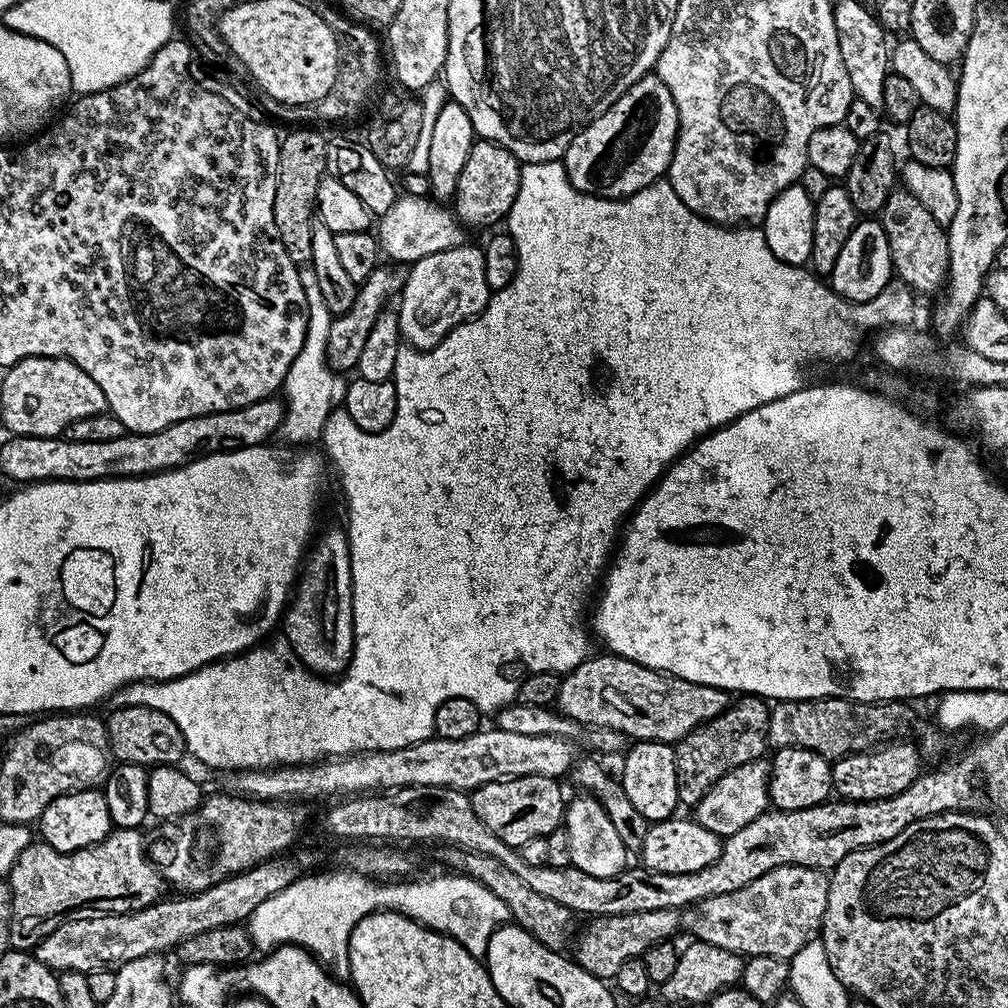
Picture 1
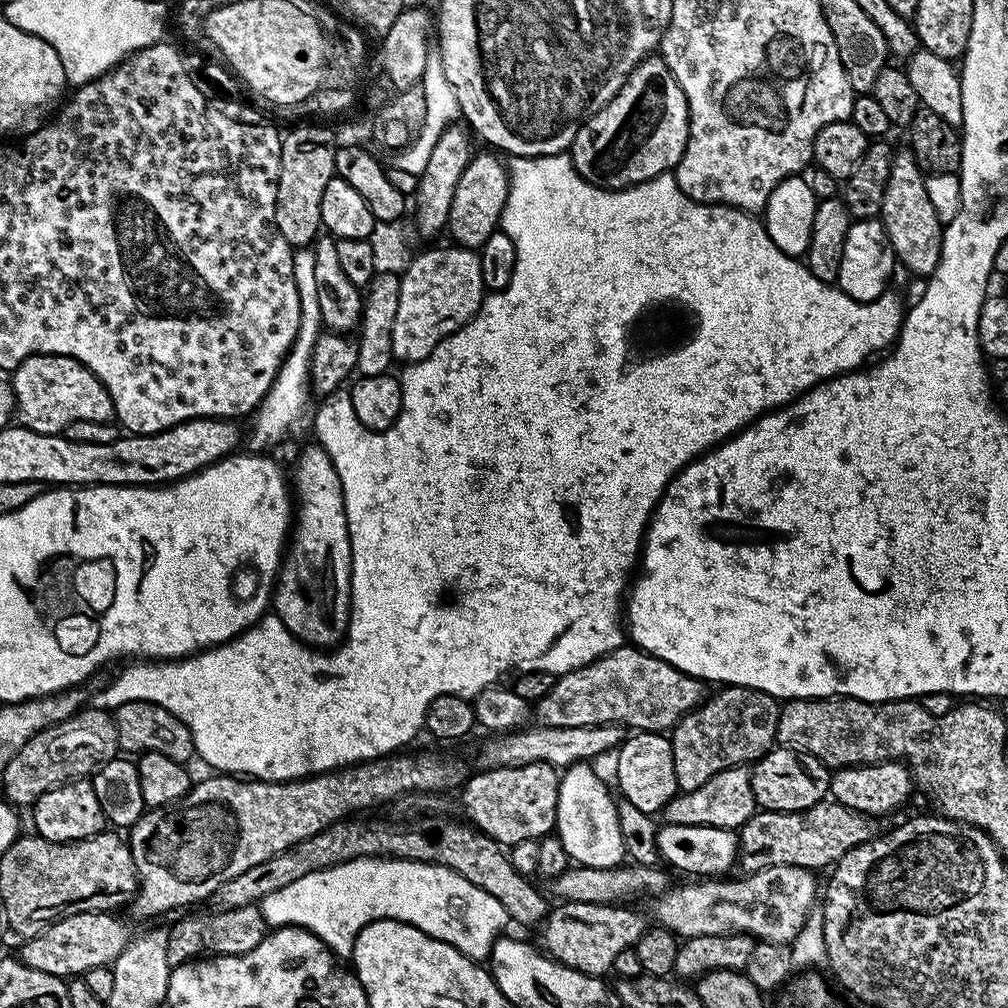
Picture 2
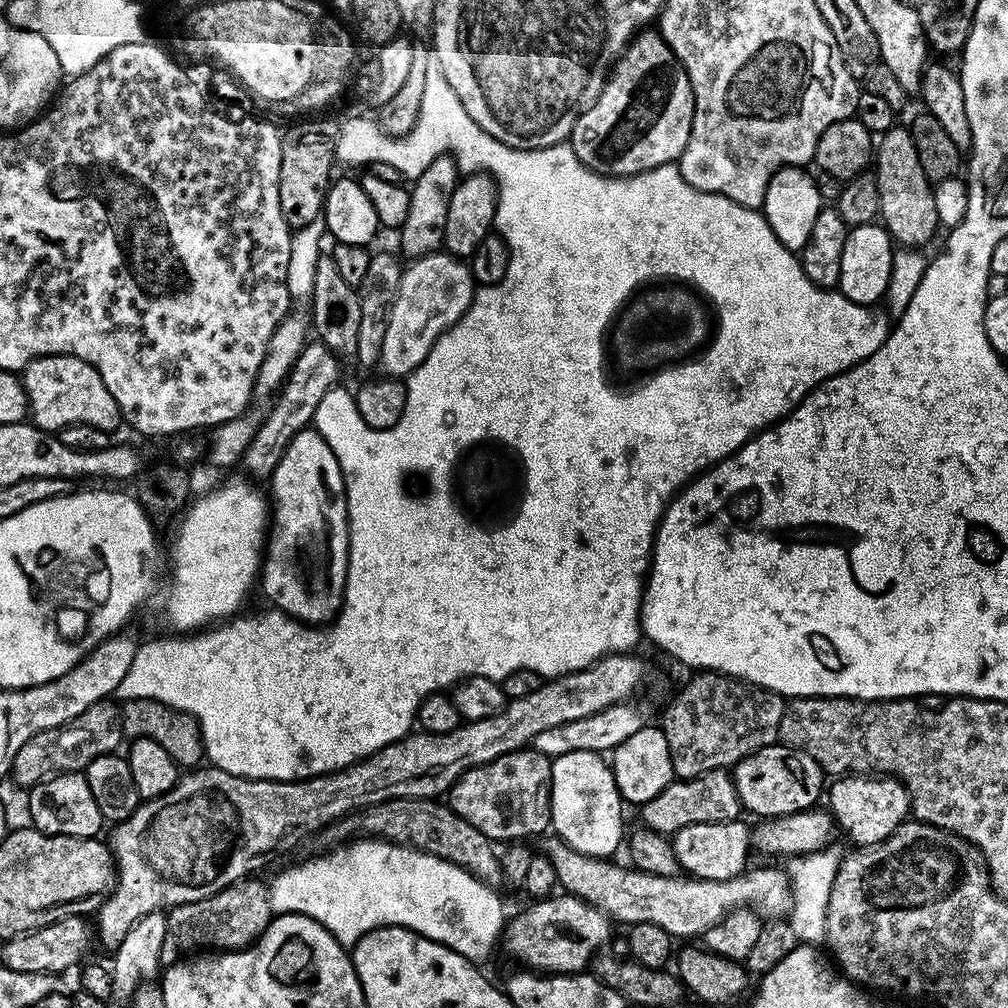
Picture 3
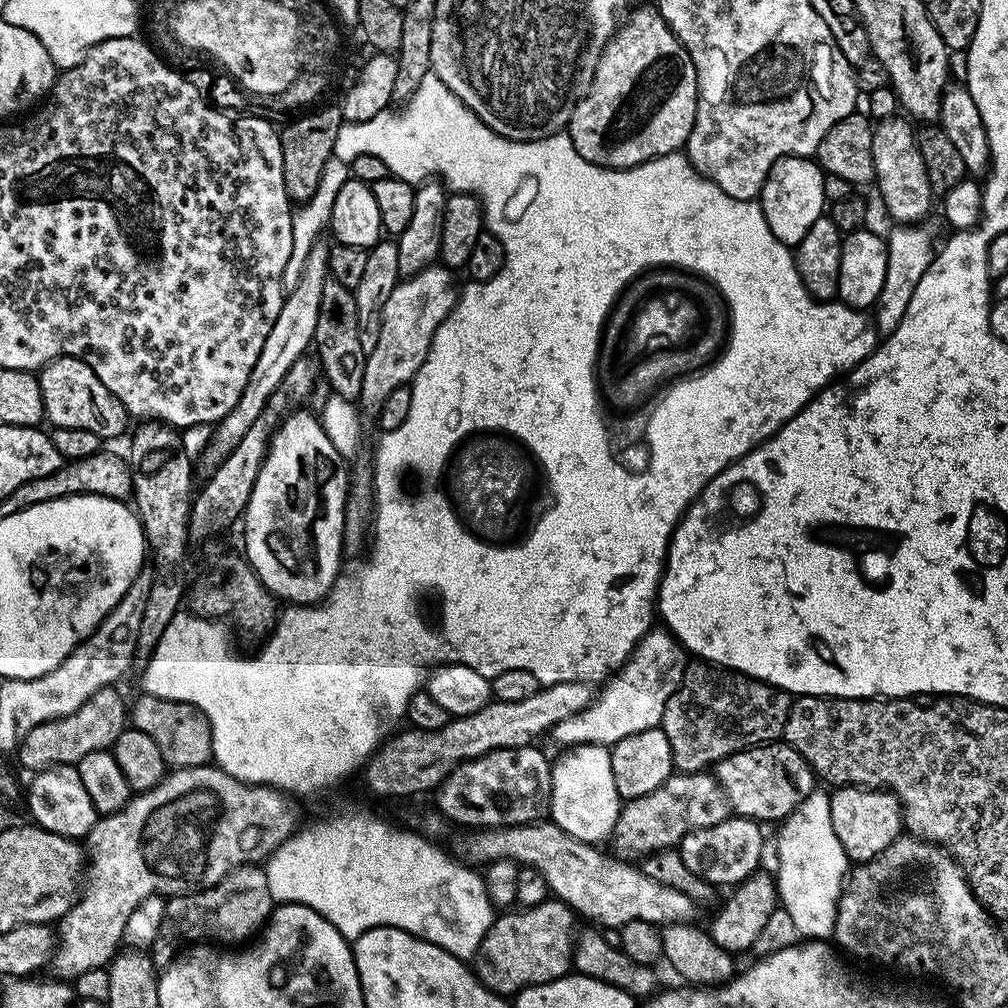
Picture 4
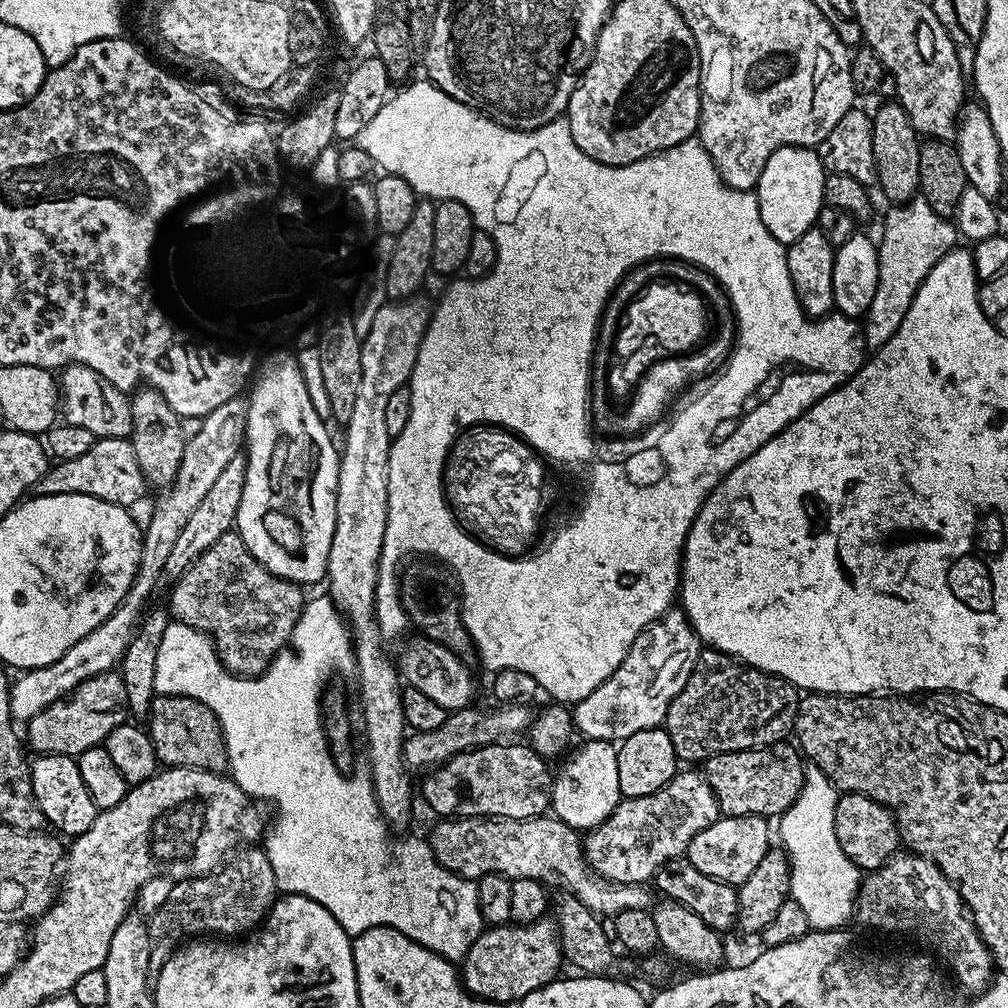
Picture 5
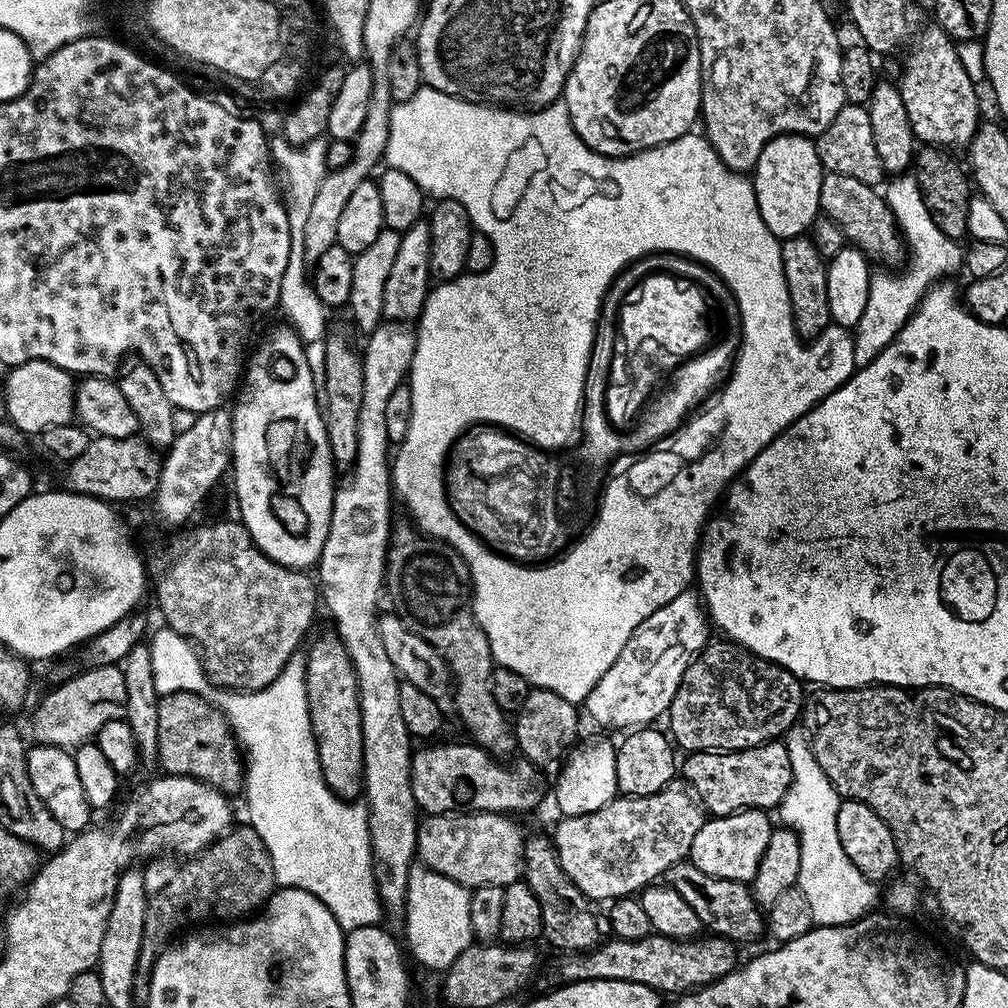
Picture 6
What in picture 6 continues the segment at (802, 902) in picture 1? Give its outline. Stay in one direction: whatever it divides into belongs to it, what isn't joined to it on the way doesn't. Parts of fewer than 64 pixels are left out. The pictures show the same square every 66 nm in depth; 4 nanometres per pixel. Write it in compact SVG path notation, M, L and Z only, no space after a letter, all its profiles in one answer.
M502 812L425 815L416 831L416 855L425 868L445 875L469 890L493 884L504 888L521 879L526 832Z

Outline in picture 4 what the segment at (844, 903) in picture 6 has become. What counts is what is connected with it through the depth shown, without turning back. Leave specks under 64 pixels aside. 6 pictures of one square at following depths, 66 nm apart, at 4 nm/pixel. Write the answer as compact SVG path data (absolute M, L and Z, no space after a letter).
M813 790L779 825L780 841L776 844L776 895L804 938L828 938L835 933L836 903L850 871L846 850L842 850L842 842L838 842L830 822L830 795L820 791Z

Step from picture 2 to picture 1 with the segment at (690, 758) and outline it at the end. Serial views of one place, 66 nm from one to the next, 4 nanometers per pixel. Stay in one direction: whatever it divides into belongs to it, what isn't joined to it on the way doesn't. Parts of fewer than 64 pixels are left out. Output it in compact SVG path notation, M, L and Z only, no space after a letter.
M751 694L741 695L729 703L728 709L722 714L718 714L713 720L706 724L699 724L690 734L686 734L675 745L676 749L676 773L678 774L678 798L680 804L695 806L704 796L704 792L718 778L722 778L730 770L742 766L751 760L761 759L765 755L764 751L769 751L768 742L768 714L770 708L761 697Z

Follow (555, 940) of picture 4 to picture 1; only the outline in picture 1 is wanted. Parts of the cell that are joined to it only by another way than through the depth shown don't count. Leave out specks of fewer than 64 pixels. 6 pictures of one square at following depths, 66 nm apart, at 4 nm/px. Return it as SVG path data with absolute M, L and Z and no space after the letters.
M675 908L670 910L646 910L642 914L622 914L621 916L598 916L587 921L584 933L574 940L574 959L590 974L600 980L611 981L618 974L627 959L643 957L650 946L659 940L672 940L680 928L681 913Z

